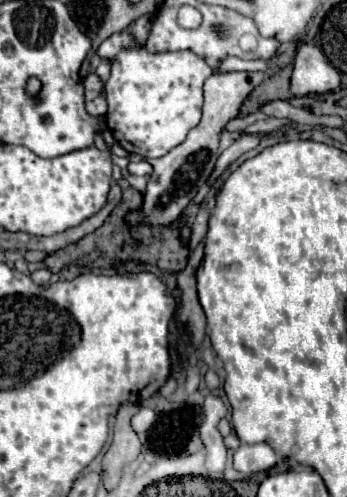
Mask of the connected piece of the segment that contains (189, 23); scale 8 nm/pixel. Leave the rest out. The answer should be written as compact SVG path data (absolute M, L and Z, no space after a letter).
M182 6L178 12L178 24L182 28L198 28L202 24L202 14L194 6Z

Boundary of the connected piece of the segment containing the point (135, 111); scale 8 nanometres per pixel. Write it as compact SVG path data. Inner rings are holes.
M124 30L112 34L98 48L98 56L110 62L110 78L106 82L106 126L114 140L130 154L160 158L184 142L186 134L200 122L202 86L212 68L194 52L160 52L152 54L136 38Z

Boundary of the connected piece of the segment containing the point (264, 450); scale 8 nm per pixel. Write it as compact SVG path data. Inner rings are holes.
M242 444L234 454L234 468L248 474L270 470L276 464L276 452L268 444Z

